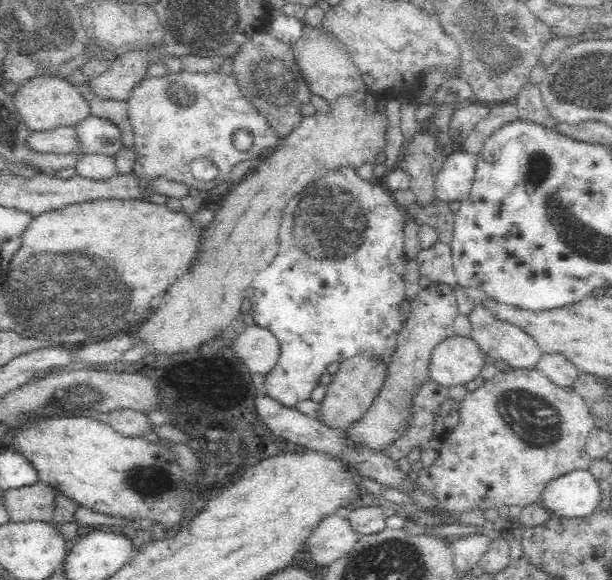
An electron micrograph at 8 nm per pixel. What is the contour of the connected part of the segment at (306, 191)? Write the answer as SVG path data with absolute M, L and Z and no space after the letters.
M343 164L342 167L330 169L324 176L310 181L302 189L286 201L286 207L282 209L280 229L278 229L278 253L272 263L262 272L259 272L253 278L251 286L255 289L251 297L251 308L249 313L256 325L264 327L273 332L281 343L280 363L274 367L274 371L265 378L265 395L268 395L275 402L280 403L289 409L296 409L298 403L310 399L310 394L319 385L320 378L327 373L328 365L335 361L342 363L352 355L358 355L359 352L373 352L373 355L390 355L397 346L397 337L402 329L403 323L400 320L400 310L407 304L405 296L405 265L409 260L404 252L404 209L400 207L394 199L394 195L389 193L384 185L378 180L366 181L357 174L357 168L349 164Z

